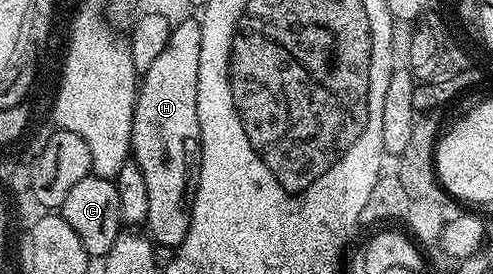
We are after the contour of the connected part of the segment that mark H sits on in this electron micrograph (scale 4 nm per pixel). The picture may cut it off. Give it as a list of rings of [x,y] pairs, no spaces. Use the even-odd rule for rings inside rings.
[[[198,19],[176,23],[168,36],[165,50],[154,59],[152,66],[141,76],[137,84],[131,127],[131,156],[137,162],[137,166],[141,166],[141,175],[144,176],[149,189],[149,214],[145,228],[150,239],[160,249],[174,250],[181,242],[185,242],[185,234],[189,234],[193,198],[199,181],[199,163],[203,149],[203,145],[199,143],[197,118],[197,70],[201,66],[199,25]]]

